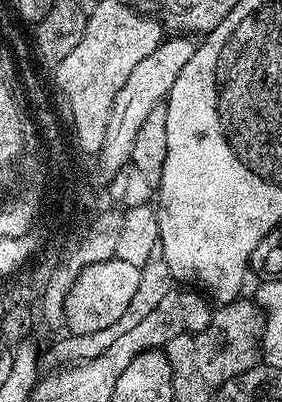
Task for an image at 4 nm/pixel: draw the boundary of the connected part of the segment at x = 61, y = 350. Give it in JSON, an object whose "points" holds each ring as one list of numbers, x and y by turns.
{"points":[[153,258,139,272,141,279,137,284,136,293,133,294,133,299,129,302,128,309,125,310,120,318,117,318,116,322,113,322,110,326,105,326,102,330,86,332,83,335,68,333,68,336,65,338,52,341,46,347,48,349,45,352,42,351,40,355,40,367,46,373,51,374,55,371,85,363,95,357,99,357,105,350,113,346,113,343,117,342,122,335,126,335,127,331,133,330,142,319,146,319,146,316,154,311,154,307,160,304,165,295,174,289,175,281,172,275,169,274,167,264,161,258]]}

